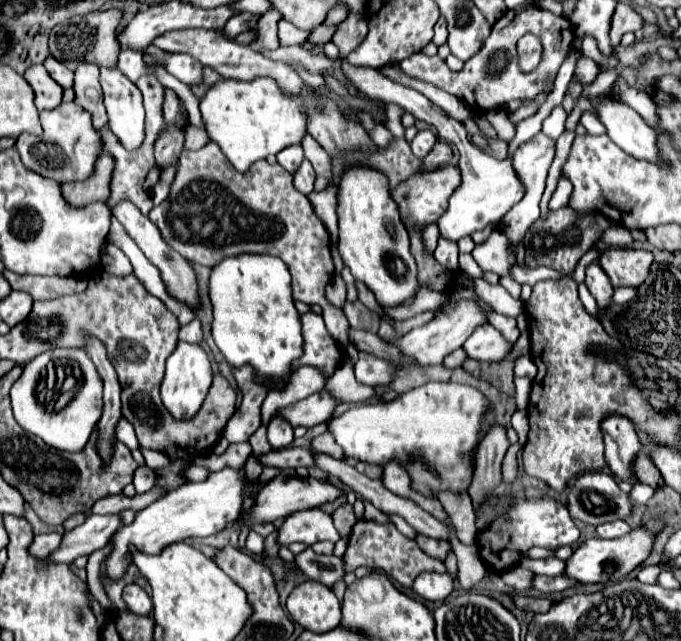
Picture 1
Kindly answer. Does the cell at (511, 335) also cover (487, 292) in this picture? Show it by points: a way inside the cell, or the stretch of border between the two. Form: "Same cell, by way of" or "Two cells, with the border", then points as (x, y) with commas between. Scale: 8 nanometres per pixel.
Two cells, with the border (493, 311), (497, 312), (498, 314), (511, 316), (512, 318), (516, 319)

